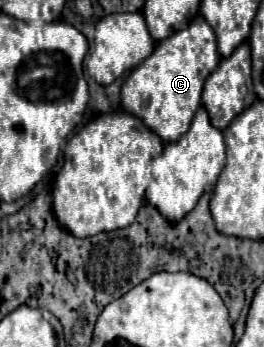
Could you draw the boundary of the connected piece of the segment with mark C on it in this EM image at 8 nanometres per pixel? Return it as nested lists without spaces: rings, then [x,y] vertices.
[[[195,17],[187,29],[159,41],[155,51],[133,69],[121,87],[121,107],[139,117],[165,143],[173,143],[185,133],[185,129],[189,129],[189,121],[201,107],[203,83],[209,73],[217,69],[219,59],[213,29],[203,17]]]

